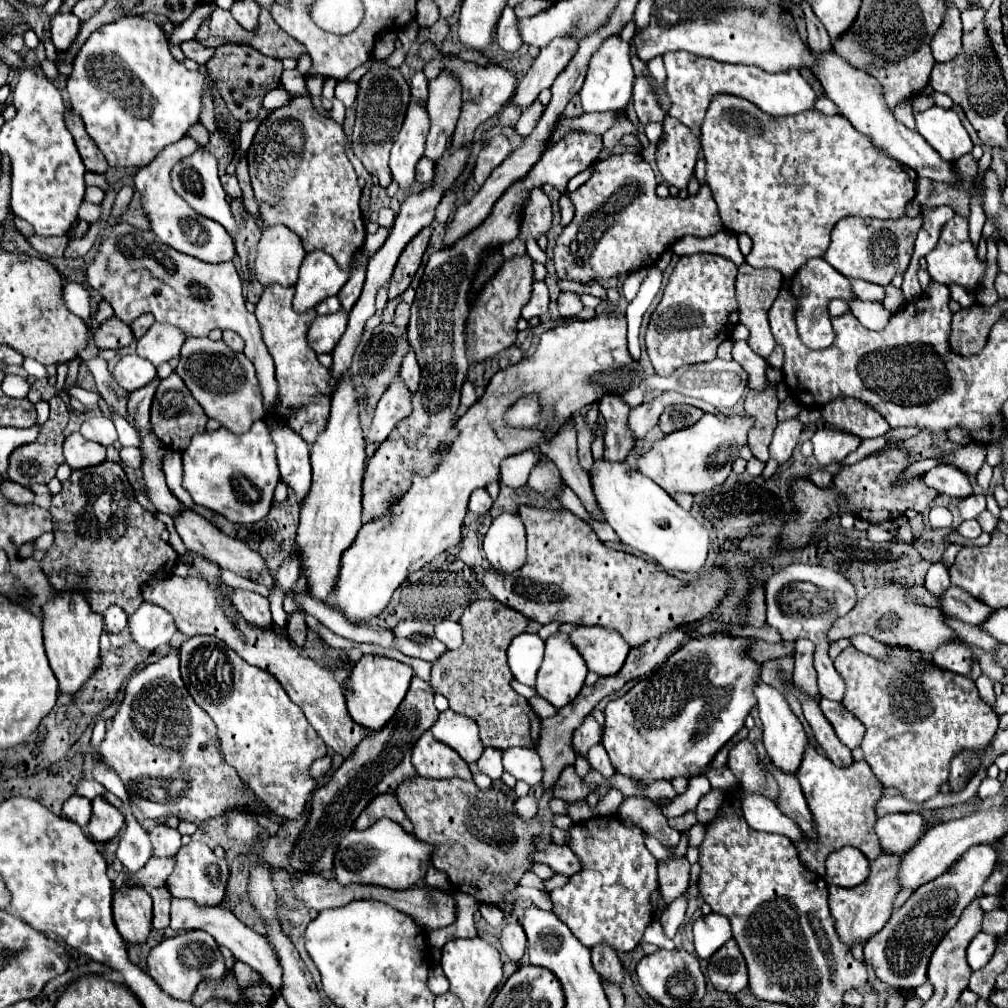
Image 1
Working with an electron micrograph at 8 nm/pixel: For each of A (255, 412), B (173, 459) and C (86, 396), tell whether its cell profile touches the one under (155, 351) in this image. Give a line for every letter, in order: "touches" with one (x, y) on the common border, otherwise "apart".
A: touches (182, 346)
B: apart
C: apart

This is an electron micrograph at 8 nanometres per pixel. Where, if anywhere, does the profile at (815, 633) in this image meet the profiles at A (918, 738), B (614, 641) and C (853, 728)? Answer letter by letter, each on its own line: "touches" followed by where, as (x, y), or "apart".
A: touches (841, 678)
B: apart
C: touches (831, 700)

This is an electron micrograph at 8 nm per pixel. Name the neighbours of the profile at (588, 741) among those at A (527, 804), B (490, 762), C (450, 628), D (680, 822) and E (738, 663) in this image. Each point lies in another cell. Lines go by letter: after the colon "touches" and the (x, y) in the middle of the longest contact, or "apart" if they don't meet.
A: apart
B: apart
C: apart
D: apart
E: touches (602, 734)

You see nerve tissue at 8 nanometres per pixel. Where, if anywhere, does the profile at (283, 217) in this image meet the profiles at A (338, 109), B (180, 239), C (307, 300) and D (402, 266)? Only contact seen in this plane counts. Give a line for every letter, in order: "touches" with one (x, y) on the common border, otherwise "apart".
A: touches (330, 119)
B: apart
C: touches (331, 256)
D: apart

